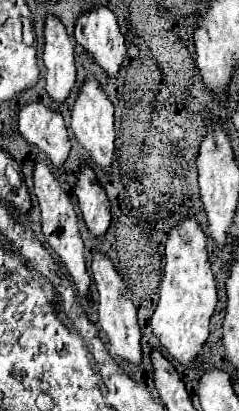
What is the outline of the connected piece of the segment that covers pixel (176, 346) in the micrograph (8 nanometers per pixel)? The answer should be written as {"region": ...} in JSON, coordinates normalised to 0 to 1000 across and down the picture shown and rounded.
{"region":[[[749,538],[707,562],[690,635],[665,737],[632,771],[632,791],[690,854],[782,888],[841,859],[849,835],[866,830],[874,776],[908,742],[908,689],[883,659],[866,572],[824,538]]]}

